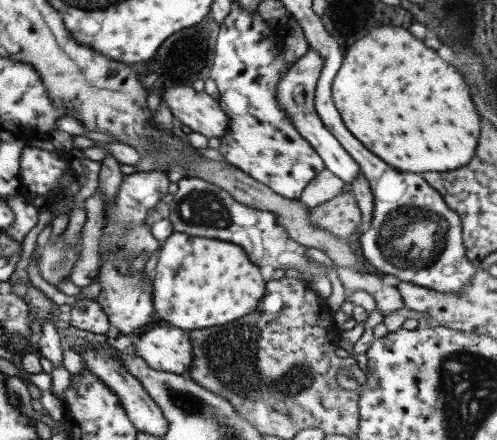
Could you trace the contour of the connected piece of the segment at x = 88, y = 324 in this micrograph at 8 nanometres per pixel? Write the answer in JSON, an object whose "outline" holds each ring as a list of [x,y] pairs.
{"outline":[[[75,300],[70,308],[70,325],[76,329],[102,335],[108,330],[109,321],[106,314],[95,300]]]}

